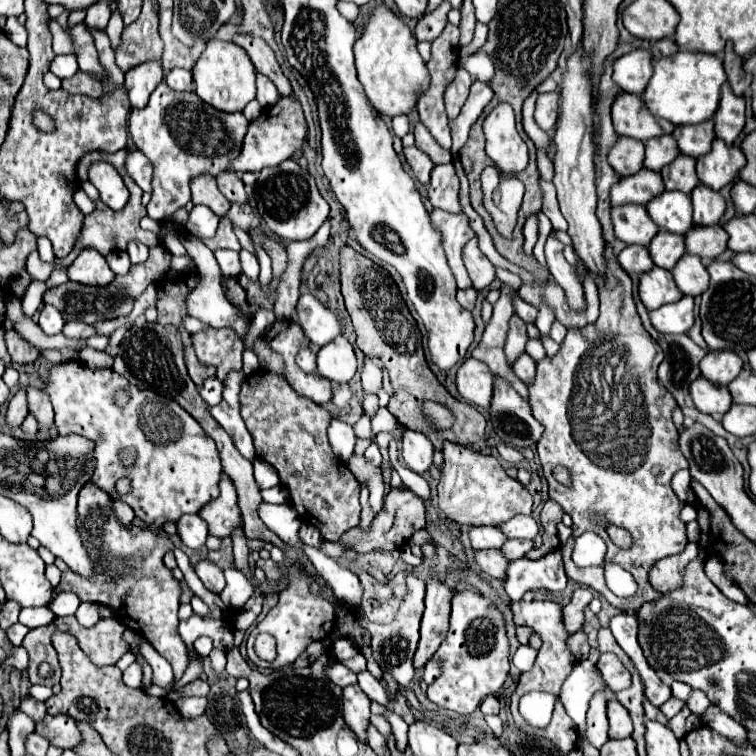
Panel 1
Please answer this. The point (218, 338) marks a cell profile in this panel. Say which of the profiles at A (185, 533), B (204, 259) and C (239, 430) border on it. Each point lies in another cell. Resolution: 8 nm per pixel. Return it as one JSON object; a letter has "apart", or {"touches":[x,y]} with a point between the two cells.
{"A":"apart","B":{"touches":[232,328]},"C":{"touches":[229,372]}}

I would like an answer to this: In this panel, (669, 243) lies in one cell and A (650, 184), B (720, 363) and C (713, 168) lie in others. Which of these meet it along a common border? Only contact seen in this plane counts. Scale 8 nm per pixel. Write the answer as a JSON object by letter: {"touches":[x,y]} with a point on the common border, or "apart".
{"A":"apart","B":"apart","C":"apart"}

